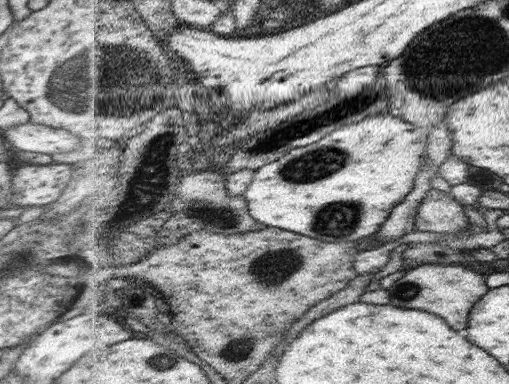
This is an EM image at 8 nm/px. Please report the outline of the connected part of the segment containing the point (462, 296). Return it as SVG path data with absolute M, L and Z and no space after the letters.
M439 264L419 265L418 267L408 268L406 275L403 275L392 287L393 304L401 306L401 308L421 308L421 310L429 310L435 314L441 314L443 318L449 318L451 326L457 326L457 330L469 328L469 320L471 320L471 312L475 308L475 304L479 302L479 298L483 298L491 288L487 284L487 278L483 274L479 274L475 270L459 265L439 266Z

